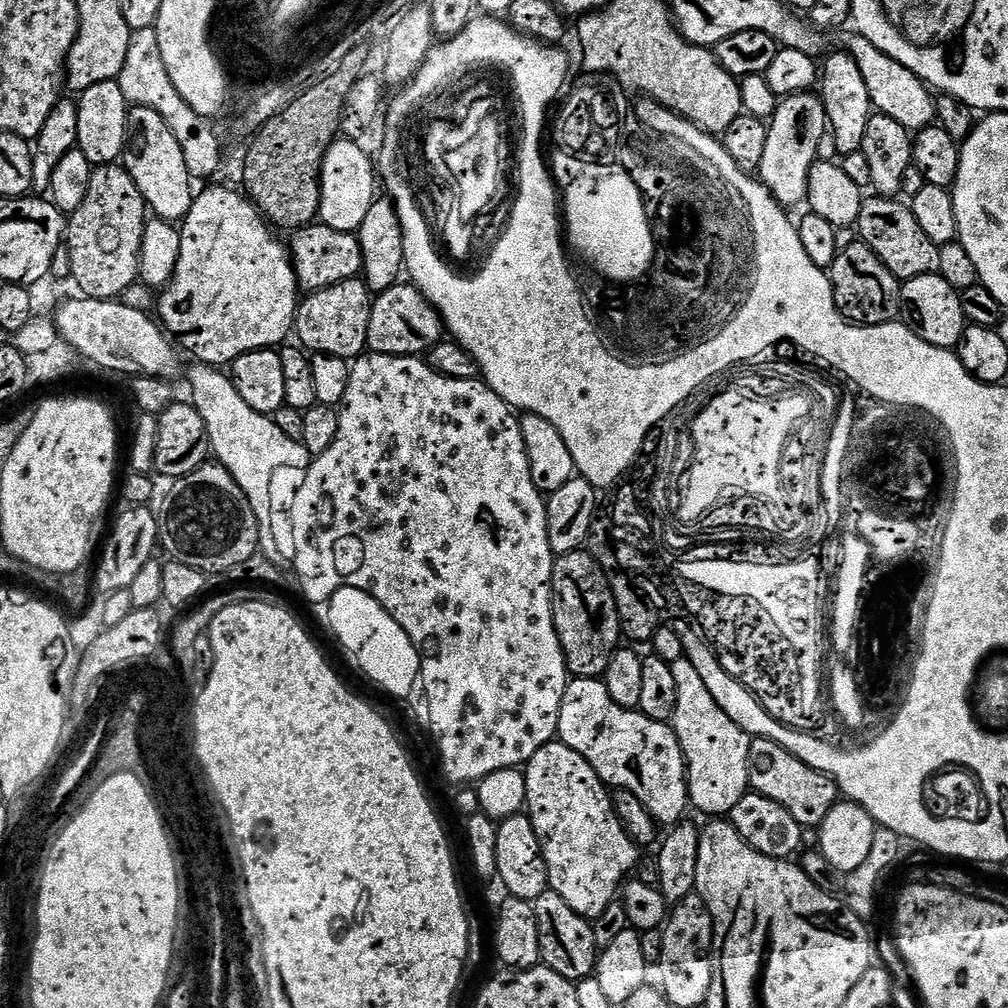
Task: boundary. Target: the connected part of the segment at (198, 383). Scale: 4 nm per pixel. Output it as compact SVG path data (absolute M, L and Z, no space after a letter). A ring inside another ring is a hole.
M199 362L193 365L188 372L188 384L192 387L190 402L206 422L208 443L215 459L230 473L234 482L238 482L258 518L259 551L276 565L291 565L296 559L292 521L294 498L298 498L302 482L306 482L313 457L300 441L286 438L272 416L264 416L246 406L227 371Z

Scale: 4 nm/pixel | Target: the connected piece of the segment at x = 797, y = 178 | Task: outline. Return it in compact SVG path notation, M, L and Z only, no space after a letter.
M815 91L799 92L785 96L777 103L766 134L766 151L758 178L774 194L776 201L792 210L795 204L803 205L808 199L808 175L817 163L818 142L822 134L829 132L828 115L824 101Z

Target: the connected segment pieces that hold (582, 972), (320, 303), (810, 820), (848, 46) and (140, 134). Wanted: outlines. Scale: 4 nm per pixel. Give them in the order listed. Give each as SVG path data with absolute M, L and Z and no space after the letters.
M551 890L543 892L534 901L538 918L538 938L540 939L540 958L543 967L562 974L562 978L573 982L589 979L595 973L598 949L593 921L587 920L578 910L572 909L562 898L562 894Z
M363 279L343 280L329 288L307 293L296 310L294 336L309 353L330 354L349 362L365 355L368 347L373 293Z
M752 740L748 755L748 782L751 791L774 798L778 806L786 806L796 821L808 830L821 824L838 802L838 789L832 777L806 766L802 758L790 754L790 750L778 746L778 742L773 740Z
M859 34L851 35L845 38L843 47L852 55L854 62L858 62L862 78L866 78L873 109L894 118L894 122L902 122L902 126L909 130L929 127L936 118L936 101L928 85L906 70L902 62L894 62L894 58L882 54L874 42Z
M133 107L129 111L128 131L130 139L122 163L128 169L130 178L138 182L142 198L159 219L169 222L183 221L192 208L194 188L190 186L192 184L178 138L159 114L144 107Z

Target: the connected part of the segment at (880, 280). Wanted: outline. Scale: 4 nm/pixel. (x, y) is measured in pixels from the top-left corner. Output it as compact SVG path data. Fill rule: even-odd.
M857 242L854 246L846 246L840 249L840 253L834 258L832 267L830 269L830 279L832 281L832 293L834 294L834 302L836 303L837 310L844 315L844 319L854 323L871 326L874 324L891 324L899 317L900 314L900 285L901 281L894 278L894 274L890 274L890 270L886 270L886 266L882 266L882 262L874 254L874 250L870 250L870 246L866 246L863 242Z

